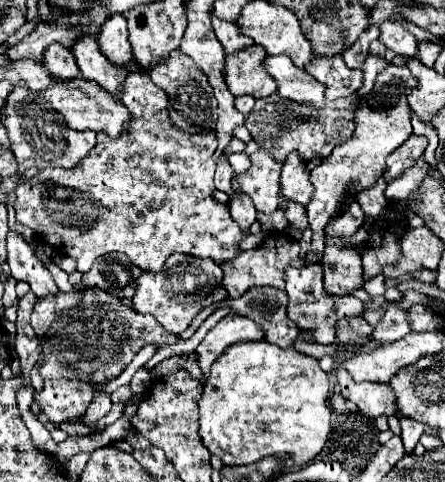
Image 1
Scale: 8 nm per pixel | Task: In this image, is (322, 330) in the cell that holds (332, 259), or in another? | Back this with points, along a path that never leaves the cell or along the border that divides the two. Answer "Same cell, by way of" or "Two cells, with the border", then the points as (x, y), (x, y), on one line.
Two cells, with the border (320, 263), (320, 267), (323, 267), (323, 282), (324, 287), (327, 289), (327, 292), (330, 292), (332, 295), (335, 296), (351, 295)

